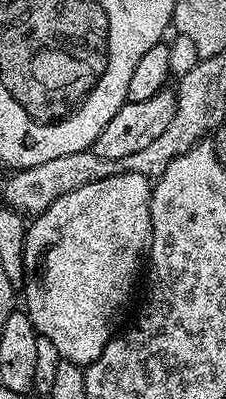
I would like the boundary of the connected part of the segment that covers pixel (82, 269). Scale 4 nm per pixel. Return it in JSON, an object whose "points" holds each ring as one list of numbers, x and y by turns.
{"points":[[114,173,112,177,83,183,83,187,75,187,75,191,67,191,67,195,59,195,51,207,47,207,43,212,36,214,28,222,25,231,25,280,23,282,23,309,28,313,31,323,36,327,38,334,51,343,55,343,55,351,59,351,62,361,70,361,79,366,87,366,95,363,99,355,103,355,103,347,115,335,113,324,117,321,117,312,129,301,129,296,133,293,133,280,137,277,137,268,142,268,149,252,149,240,151,235,151,188,150,178,138,173]]}

